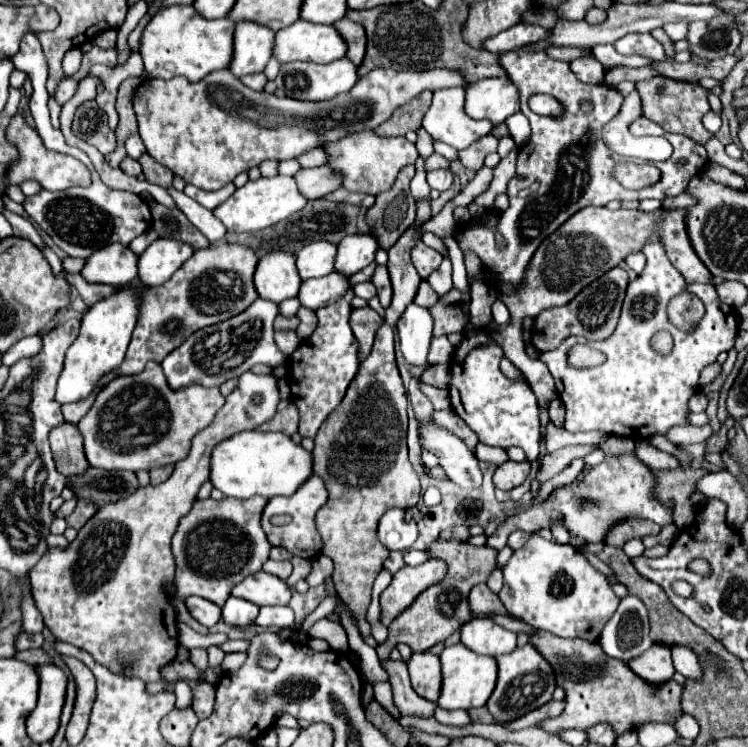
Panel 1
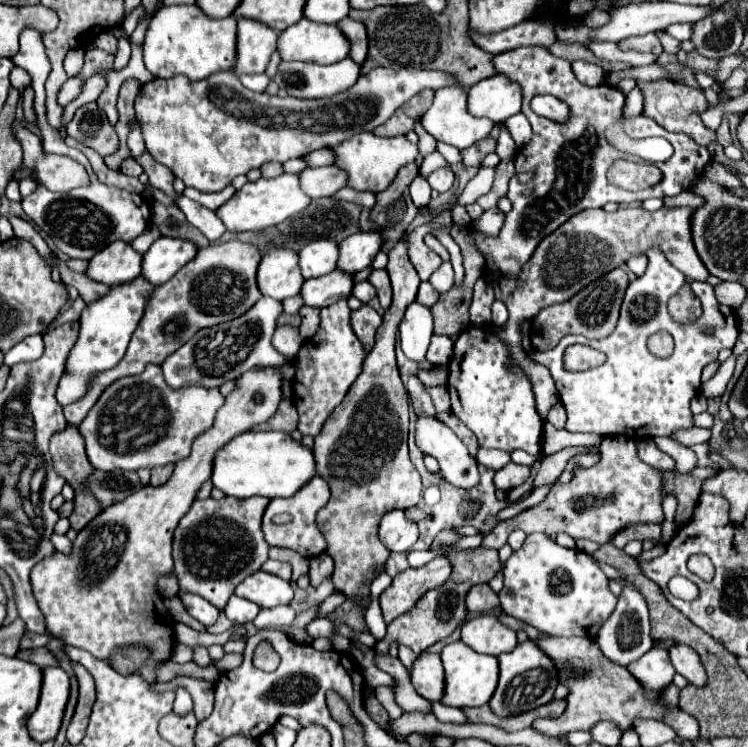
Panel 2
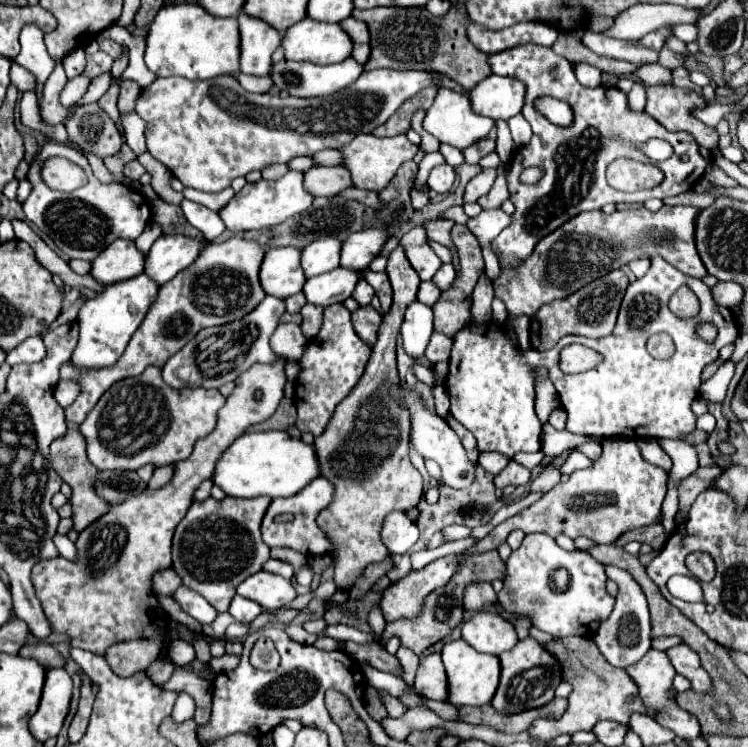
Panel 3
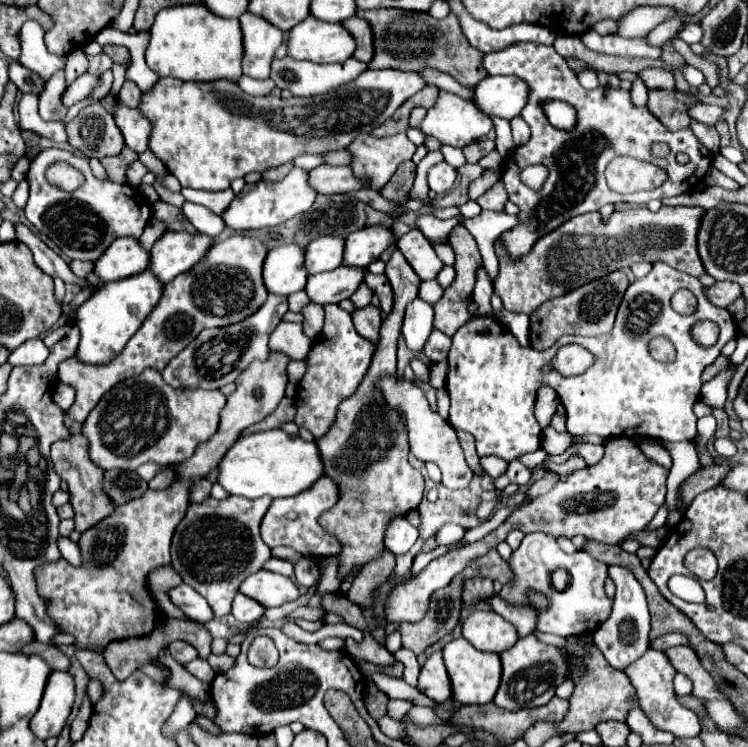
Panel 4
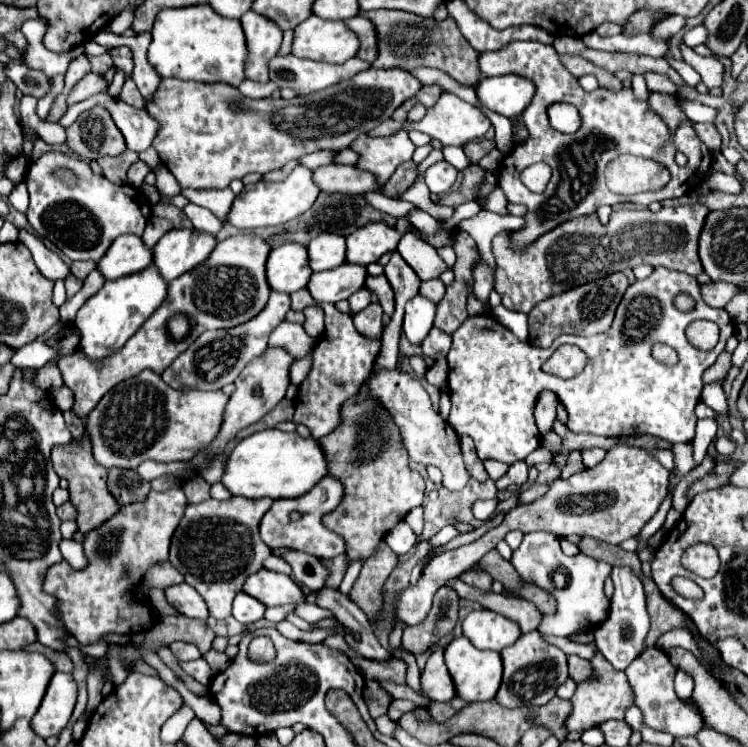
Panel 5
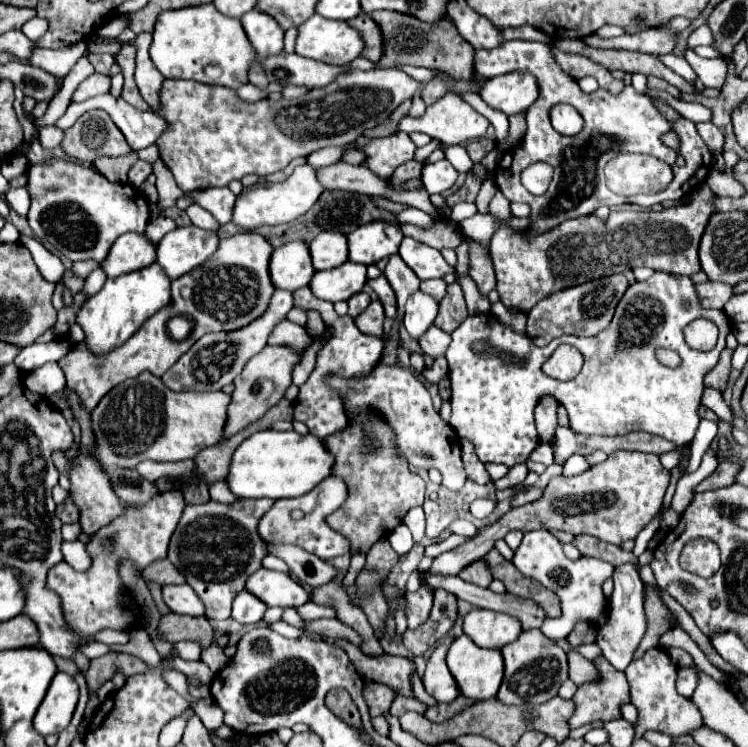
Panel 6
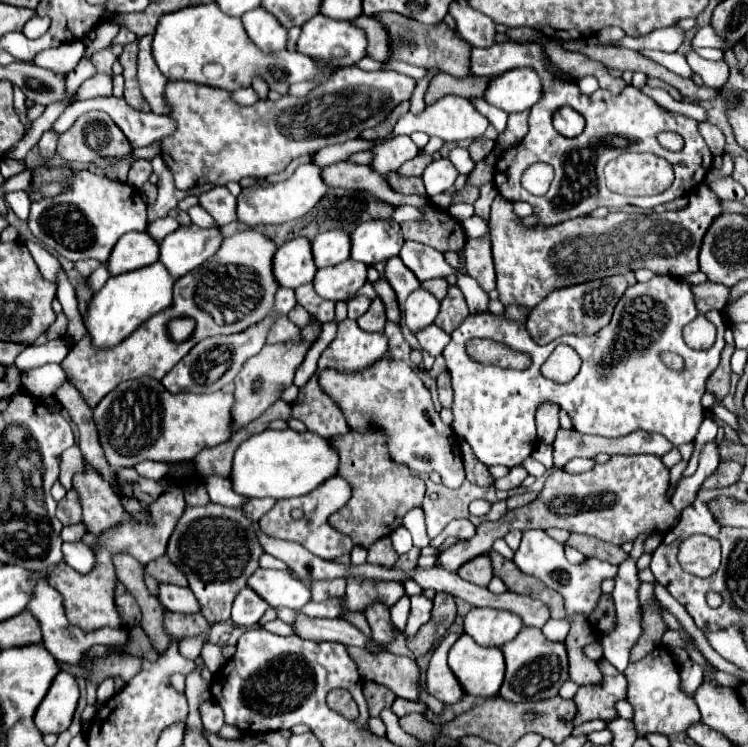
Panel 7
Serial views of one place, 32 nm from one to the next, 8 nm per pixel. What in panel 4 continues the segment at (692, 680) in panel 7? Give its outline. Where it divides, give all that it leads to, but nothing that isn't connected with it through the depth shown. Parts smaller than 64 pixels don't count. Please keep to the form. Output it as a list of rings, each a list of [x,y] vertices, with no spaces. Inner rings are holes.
[[[676,673],[673,683],[675,693],[678,696],[684,696],[692,692],[692,682],[688,677],[684,676],[683,674]]]

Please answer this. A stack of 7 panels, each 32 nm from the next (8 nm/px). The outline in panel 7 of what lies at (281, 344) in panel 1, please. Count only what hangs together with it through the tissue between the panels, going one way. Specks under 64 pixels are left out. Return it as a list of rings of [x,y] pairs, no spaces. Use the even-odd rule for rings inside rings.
[[[286,316],[278,318],[274,322],[274,328],[270,328],[270,334],[268,334],[268,344],[284,344],[284,342],[300,342],[302,340],[302,330],[292,324]]]

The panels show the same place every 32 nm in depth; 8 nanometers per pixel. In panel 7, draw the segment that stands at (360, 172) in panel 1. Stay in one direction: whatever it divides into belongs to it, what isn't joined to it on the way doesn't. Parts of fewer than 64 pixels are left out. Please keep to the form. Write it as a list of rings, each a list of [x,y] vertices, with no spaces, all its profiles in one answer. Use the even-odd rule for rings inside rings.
[[[396,136],[374,144],[370,152],[374,154],[370,166],[386,178],[390,172],[398,170],[406,160],[412,160],[418,154],[418,146],[410,140],[410,136]]]

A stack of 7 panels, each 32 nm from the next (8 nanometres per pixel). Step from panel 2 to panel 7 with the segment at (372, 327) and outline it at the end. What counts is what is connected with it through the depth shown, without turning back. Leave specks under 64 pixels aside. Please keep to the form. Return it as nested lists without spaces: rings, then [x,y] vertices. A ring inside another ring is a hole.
[[[380,298],[372,300],[370,308],[356,320],[358,326],[364,330],[364,332],[384,332],[384,322],[386,322],[386,314],[384,314],[384,304]]]

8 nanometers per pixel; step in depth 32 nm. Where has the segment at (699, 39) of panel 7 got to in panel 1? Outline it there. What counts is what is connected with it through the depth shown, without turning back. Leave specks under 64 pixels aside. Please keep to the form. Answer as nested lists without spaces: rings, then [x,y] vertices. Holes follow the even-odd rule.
[[[684,22],[664,24],[664,32],[666,32],[672,40],[682,40],[682,38],[686,36],[686,24],[684,24]]]

